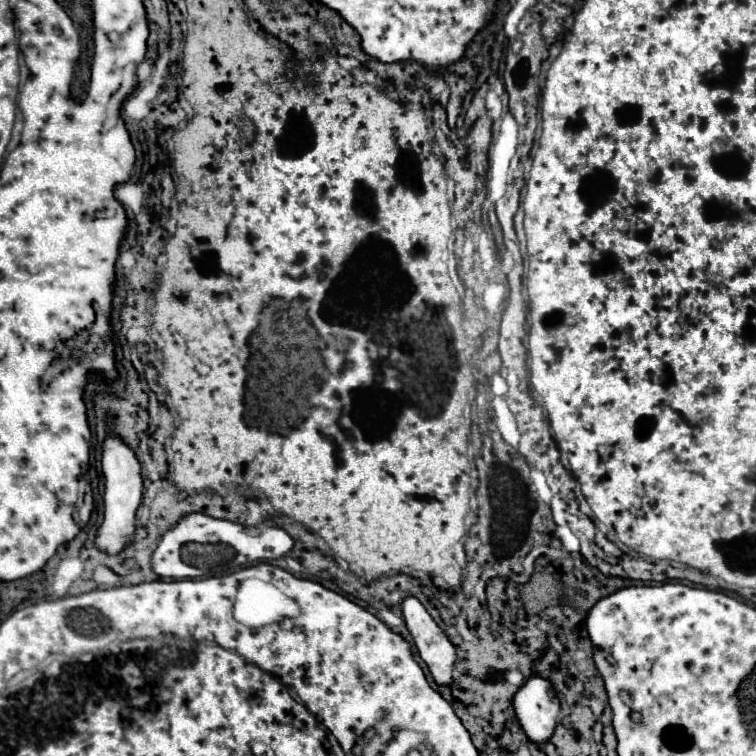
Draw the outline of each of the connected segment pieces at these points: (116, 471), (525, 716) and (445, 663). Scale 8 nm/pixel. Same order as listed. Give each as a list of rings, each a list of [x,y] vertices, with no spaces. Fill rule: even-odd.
[[[107,436],[103,440],[103,476],[105,476],[105,516],[103,524],[97,530],[95,544],[105,554],[119,554],[123,552],[135,534],[135,512],[141,504],[141,492],[143,492],[143,478],[141,478],[141,464],[137,454],[125,444],[121,436]]]
[[[541,676],[529,678],[515,694],[513,708],[521,730],[529,742],[545,744],[555,730],[559,716],[559,700],[553,692],[551,682]]]
[[[405,598],[403,604],[403,618],[411,636],[415,638],[415,646],[419,656],[427,664],[433,680],[441,686],[453,682],[453,666],[455,666],[455,646],[443,634],[443,630],[435,624],[429,616],[425,606],[417,598]]]

